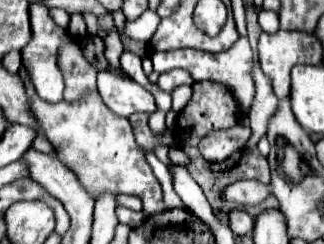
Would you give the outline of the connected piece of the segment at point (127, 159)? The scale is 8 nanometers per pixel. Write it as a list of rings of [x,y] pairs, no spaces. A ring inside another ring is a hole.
[[[19,70],[19,76],[25,82],[25,90],[27,90],[27,98],[29,98],[29,106],[31,106],[31,114],[35,114],[35,120],[43,126],[43,134],[47,136],[47,140],[53,144],[53,148],[57,148],[57,156],[59,160],[71,168],[71,172],[79,178],[79,182],[83,182],[83,188],[93,196],[99,198],[99,194],[103,192],[113,192],[113,194],[133,194],[139,196],[143,200],[143,212],[145,216],[153,216],[159,214],[163,210],[167,210],[167,206],[163,204],[163,194],[161,194],[161,186],[157,182],[157,178],[153,176],[151,166],[145,160],[143,150],[139,150],[139,144],[135,142],[131,124],[127,118],[111,114],[111,110],[107,110],[105,102],[99,98],[99,92],[89,92],[85,98],[77,100],[77,102],[43,102],[37,94],[35,88],[31,86],[31,78],[27,78],[27,70]]]

